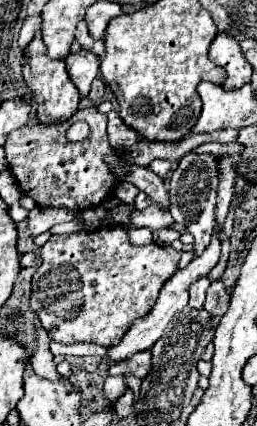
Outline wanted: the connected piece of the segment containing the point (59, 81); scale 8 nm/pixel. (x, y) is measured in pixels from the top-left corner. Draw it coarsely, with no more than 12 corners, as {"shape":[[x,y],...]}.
{"shape":[[40,32],[24,50],[24,80],[40,124],[78,110],[64,60],[46,56]]}

